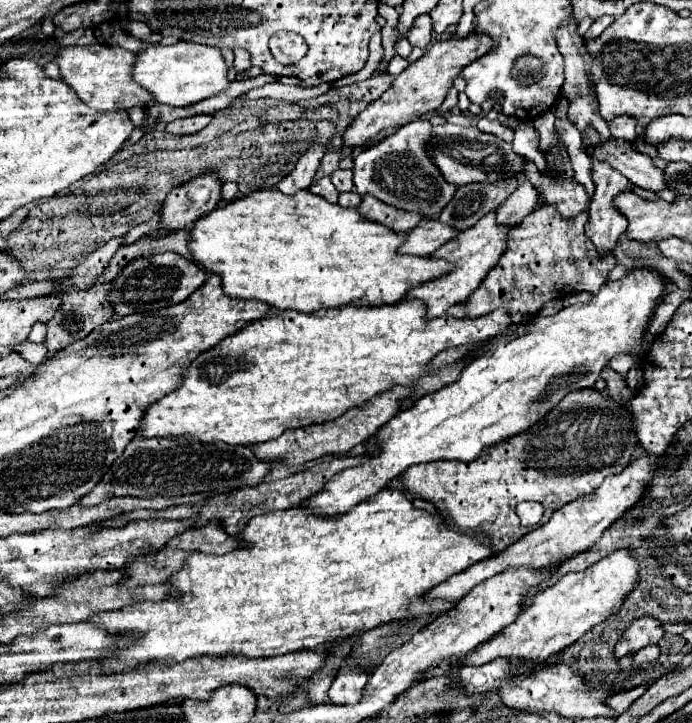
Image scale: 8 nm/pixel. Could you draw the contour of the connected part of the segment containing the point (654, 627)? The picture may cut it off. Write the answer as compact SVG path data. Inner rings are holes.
M642 617L638 621L632 621L630 629L624 633L622 641L618 641L616 645L616 657L624 657L630 651L640 651L646 645L654 645L660 641L662 637L662 626L656 619L650 617Z

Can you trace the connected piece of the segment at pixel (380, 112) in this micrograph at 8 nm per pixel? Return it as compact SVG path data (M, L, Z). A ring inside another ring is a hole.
M472 33L468 37L450 37L444 41L436 41L432 47L426 49L424 57L410 63L390 85L390 89L376 99L374 103L370 103L356 119L354 123L344 131L344 145L346 147L364 147L372 137L376 137L382 131L394 129L394 127L402 127L410 121L416 121L418 117L438 109L444 101L444 97L448 95L452 81L462 73L462 69L466 65L470 65L474 59L480 59L484 53L488 53L488 49L492 49L492 39L484 33Z

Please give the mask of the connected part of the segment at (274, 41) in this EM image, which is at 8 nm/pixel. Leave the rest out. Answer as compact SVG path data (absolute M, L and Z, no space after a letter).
M292 31L274 33L269 40L269 48L274 59L286 65L300 61L308 51L308 45L303 37Z

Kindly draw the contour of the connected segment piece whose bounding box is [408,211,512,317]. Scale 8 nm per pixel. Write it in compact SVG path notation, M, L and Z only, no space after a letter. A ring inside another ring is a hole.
M486 213L472 229L466 229L464 233L458 233L456 239L452 239L450 243L446 243L444 247L440 247L432 257L436 259L446 259L454 263L454 271L450 271L448 275L430 281L426 285L420 285L416 289L412 289L408 293L408 299L420 299L424 301L426 309L428 309L428 317L440 317L448 311L448 307L464 303L474 289L478 289L480 281L484 281L484 273L488 273L488 269L492 265L496 265L496 261L500 259L500 253L504 253L506 247L506 237L508 237L508 229L512 229L512 225L496 225L496 213Z

